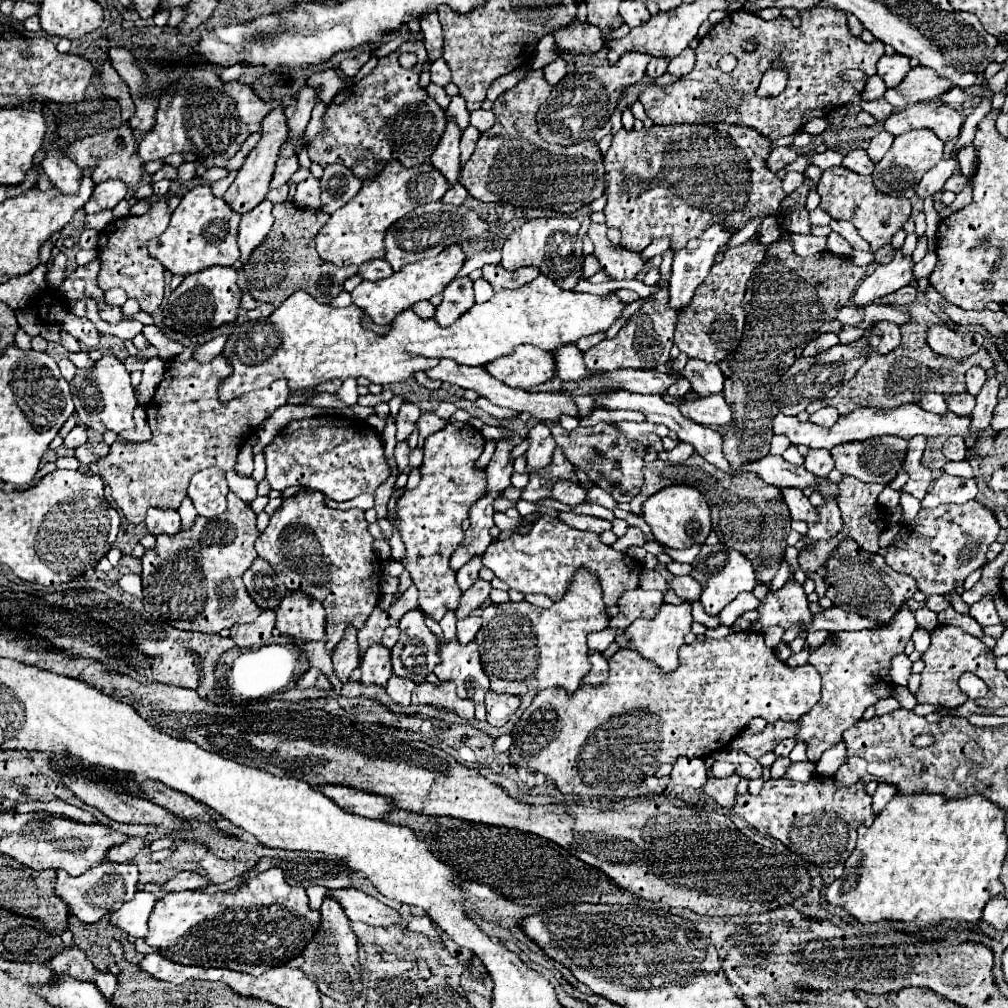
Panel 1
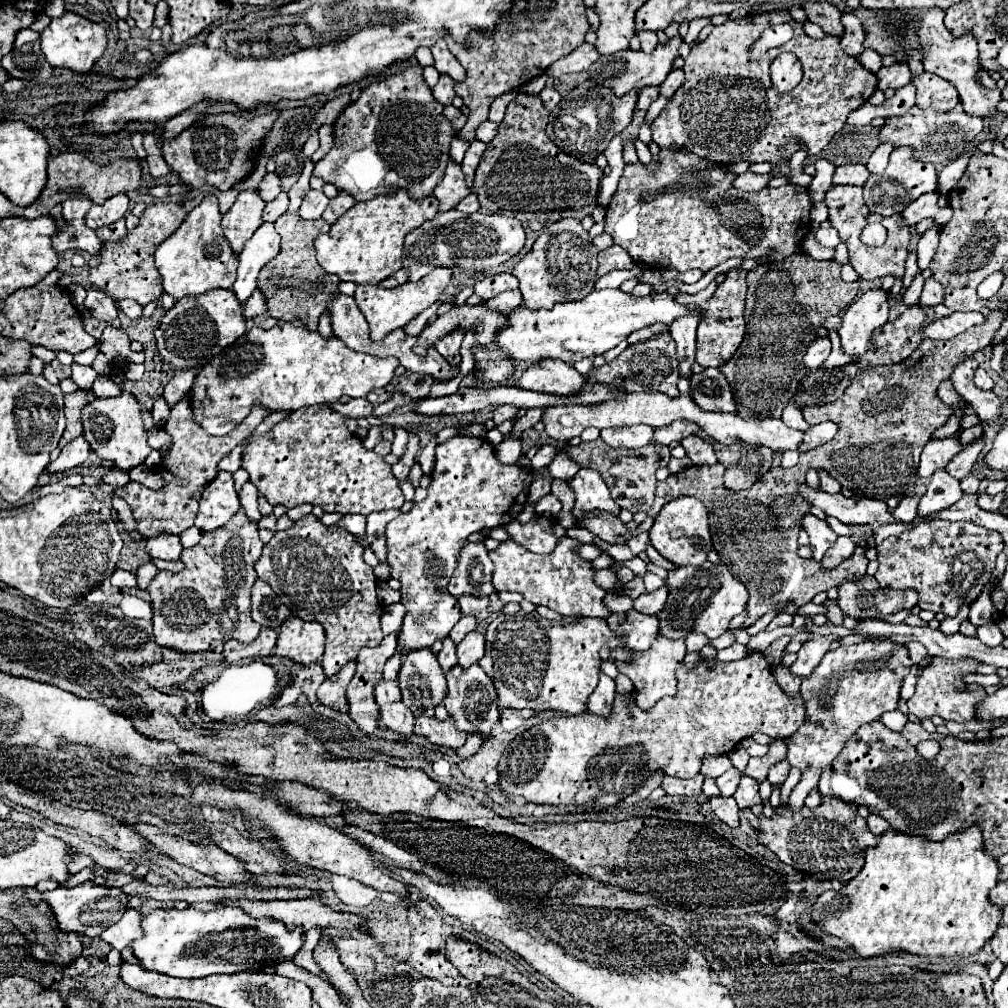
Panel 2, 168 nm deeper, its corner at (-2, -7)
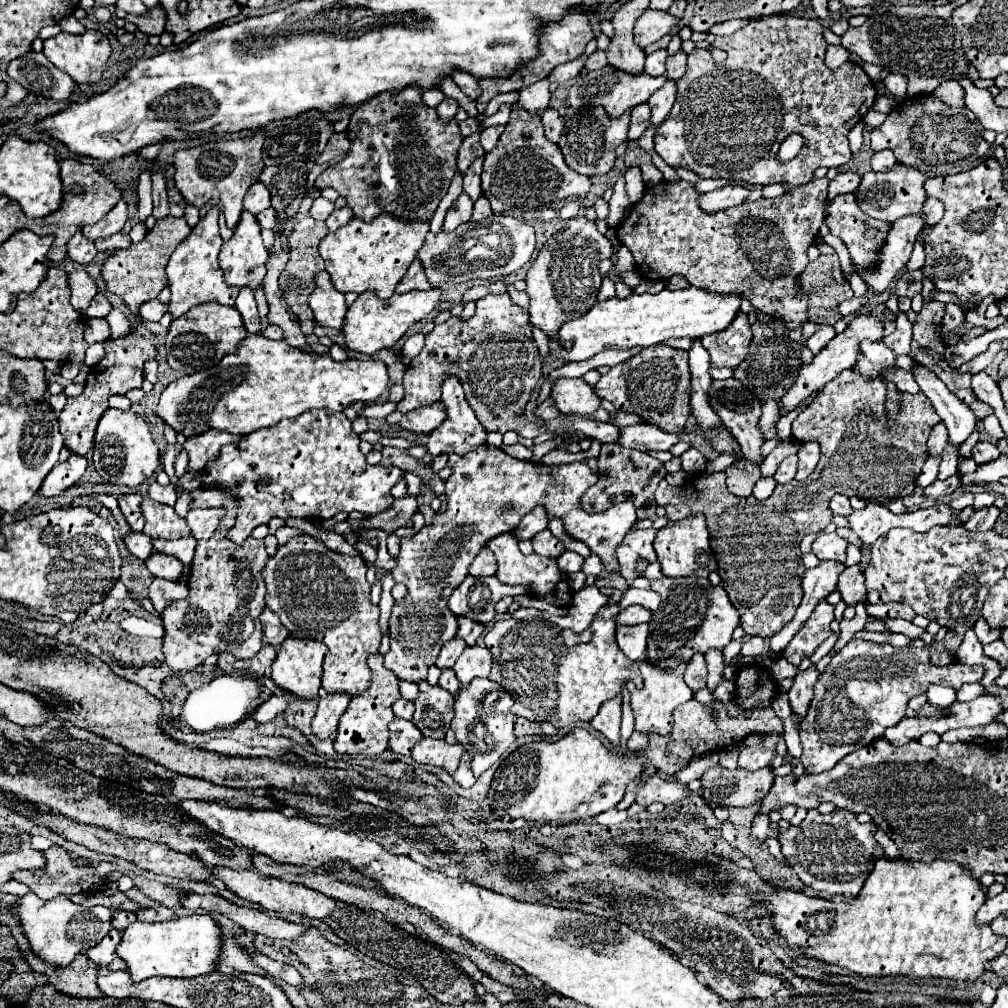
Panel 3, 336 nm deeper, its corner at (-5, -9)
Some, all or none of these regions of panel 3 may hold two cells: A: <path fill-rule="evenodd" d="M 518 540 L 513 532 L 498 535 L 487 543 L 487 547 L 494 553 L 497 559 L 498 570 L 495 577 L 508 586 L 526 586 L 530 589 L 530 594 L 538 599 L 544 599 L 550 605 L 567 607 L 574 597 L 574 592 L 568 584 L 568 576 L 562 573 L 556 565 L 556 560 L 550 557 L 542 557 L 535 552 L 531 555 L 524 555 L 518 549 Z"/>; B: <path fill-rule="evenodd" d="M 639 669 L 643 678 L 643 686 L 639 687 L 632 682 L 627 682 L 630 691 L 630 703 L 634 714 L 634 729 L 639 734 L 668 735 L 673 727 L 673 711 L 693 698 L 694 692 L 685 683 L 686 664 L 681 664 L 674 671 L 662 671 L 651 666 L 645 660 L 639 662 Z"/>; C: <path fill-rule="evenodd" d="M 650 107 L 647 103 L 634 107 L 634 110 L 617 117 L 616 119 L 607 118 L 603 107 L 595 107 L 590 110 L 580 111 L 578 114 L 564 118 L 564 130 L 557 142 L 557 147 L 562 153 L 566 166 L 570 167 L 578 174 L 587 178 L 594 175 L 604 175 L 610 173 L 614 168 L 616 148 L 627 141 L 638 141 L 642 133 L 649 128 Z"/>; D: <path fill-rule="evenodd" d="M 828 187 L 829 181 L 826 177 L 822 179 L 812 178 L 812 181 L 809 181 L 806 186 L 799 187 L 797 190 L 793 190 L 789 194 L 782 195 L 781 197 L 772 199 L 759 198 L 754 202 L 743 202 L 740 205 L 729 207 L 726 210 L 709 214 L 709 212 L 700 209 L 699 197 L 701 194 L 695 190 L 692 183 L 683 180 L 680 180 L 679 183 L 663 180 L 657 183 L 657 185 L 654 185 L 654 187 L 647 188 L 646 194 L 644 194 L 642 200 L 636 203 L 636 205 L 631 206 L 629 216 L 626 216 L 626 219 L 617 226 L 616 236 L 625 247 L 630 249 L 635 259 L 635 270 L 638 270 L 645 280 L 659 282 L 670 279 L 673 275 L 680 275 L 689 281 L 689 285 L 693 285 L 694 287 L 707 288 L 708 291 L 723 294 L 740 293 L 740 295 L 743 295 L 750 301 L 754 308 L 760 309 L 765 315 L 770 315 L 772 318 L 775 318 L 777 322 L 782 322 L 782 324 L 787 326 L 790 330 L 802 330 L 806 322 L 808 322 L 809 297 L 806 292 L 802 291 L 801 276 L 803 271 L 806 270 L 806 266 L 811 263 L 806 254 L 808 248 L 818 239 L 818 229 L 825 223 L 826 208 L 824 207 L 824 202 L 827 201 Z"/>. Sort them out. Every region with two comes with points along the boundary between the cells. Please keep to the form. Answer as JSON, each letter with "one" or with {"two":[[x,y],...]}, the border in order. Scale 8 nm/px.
{"A":"one","B":"one","C":{"two":[[631,112],[626,128],[627,140]]},"D":"one"}

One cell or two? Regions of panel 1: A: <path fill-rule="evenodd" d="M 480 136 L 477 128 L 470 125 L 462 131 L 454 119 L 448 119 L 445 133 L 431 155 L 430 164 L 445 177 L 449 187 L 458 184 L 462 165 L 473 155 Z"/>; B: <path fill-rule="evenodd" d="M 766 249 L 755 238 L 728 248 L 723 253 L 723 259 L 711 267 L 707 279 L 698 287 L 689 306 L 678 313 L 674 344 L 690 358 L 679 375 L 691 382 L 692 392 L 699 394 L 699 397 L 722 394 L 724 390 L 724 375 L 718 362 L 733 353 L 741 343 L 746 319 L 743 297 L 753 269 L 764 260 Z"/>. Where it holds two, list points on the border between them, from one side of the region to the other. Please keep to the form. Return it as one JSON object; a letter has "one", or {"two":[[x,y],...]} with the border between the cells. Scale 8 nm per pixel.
{"A":{"two":[[462,131],[459,138],[459,160],[462,164]]},"B":{"two":[[690,359],[695,358],[717,363]]}}

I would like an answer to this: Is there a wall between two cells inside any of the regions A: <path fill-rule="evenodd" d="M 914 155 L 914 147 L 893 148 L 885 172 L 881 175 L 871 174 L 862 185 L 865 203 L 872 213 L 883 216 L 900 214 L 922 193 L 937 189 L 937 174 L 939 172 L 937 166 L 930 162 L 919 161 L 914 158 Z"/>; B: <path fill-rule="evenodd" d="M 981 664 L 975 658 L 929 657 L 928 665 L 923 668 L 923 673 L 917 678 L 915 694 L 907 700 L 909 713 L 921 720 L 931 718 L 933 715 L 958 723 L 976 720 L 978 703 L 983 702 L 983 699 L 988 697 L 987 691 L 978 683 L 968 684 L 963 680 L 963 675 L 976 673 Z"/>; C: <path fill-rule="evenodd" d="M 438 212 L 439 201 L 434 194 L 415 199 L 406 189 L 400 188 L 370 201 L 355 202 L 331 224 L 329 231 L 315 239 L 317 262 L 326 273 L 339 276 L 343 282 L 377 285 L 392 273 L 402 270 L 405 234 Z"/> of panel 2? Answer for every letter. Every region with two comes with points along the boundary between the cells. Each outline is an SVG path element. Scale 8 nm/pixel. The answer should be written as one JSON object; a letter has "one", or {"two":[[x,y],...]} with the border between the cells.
{"A":"one","B":"one","C":"one"}

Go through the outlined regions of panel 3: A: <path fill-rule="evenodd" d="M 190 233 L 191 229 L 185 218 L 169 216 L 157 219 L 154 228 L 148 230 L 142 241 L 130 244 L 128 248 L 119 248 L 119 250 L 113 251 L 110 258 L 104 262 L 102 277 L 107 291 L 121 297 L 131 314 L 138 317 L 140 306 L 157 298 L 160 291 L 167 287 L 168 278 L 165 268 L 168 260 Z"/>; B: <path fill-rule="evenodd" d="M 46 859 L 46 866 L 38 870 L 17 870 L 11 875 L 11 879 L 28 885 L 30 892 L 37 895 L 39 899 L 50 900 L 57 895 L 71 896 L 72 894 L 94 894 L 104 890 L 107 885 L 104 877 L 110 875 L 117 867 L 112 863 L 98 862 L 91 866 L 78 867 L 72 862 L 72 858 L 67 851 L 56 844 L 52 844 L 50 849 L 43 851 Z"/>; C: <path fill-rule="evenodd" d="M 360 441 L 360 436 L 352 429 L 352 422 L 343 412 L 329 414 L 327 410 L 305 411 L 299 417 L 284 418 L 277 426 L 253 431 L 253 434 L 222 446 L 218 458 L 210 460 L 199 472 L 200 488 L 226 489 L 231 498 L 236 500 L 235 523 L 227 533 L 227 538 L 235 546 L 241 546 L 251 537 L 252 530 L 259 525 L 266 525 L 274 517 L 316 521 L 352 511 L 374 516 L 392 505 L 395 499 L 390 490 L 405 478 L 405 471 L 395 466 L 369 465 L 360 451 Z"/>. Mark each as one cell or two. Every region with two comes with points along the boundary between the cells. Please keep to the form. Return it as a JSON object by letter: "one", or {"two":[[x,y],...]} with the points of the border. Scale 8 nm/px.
{"A":"one","B":"one","C":"one"}

